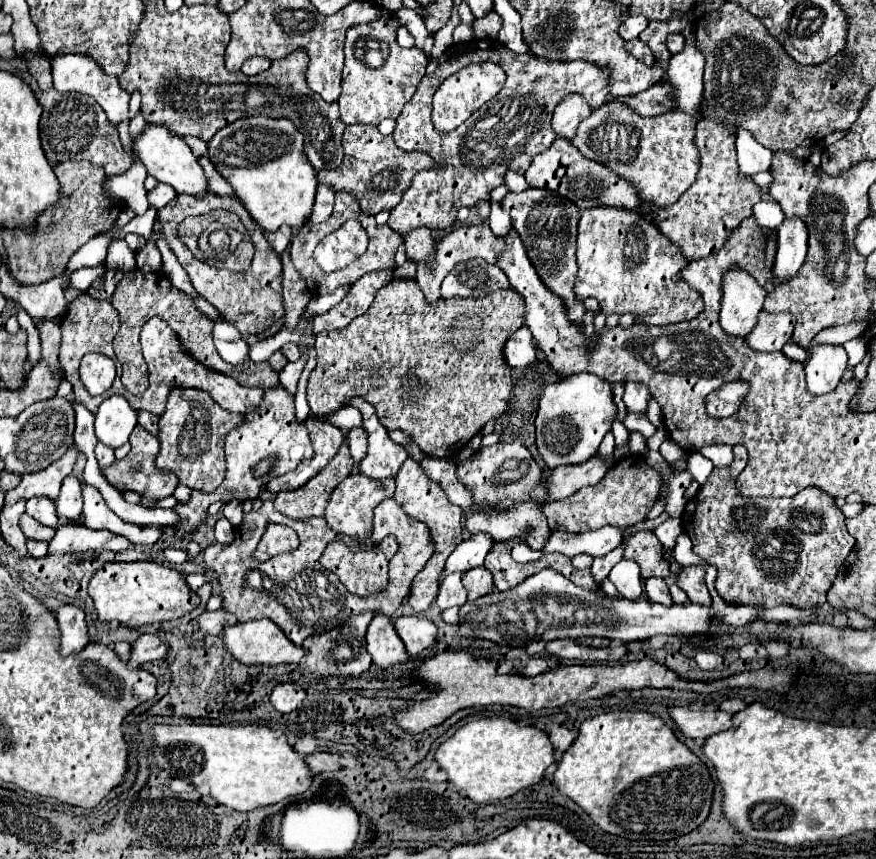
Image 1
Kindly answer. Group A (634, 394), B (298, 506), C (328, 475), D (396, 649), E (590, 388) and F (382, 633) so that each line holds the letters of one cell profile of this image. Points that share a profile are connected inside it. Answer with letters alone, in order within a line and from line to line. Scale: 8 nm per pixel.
A
B C
D F
E

